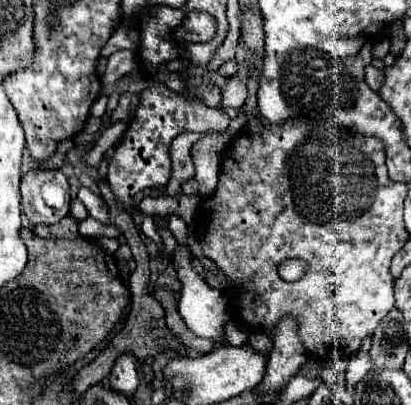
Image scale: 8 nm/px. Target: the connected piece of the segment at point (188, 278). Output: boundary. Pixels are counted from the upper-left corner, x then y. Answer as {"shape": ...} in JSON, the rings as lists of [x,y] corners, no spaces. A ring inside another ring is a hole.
{"shape":[[[177,244],[175,254],[173,254],[173,266],[177,270],[177,278],[181,282],[181,298],[179,298],[179,314],[183,318],[183,322],[187,324],[187,328],[199,336],[199,338],[221,338],[223,332],[223,324],[229,320],[229,300],[225,300],[227,296],[221,290],[215,290],[211,286],[205,284],[205,280],[197,274],[197,270],[191,266],[191,254],[189,248],[183,244]]]}

